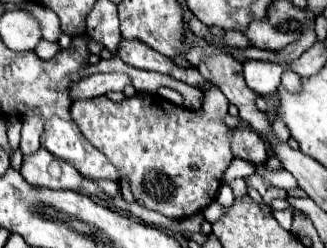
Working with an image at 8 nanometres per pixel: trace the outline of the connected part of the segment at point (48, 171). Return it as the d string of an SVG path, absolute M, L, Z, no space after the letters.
M46 148L24 156L20 172L28 184L54 190L78 190L80 182L84 180L72 164L52 156Z

